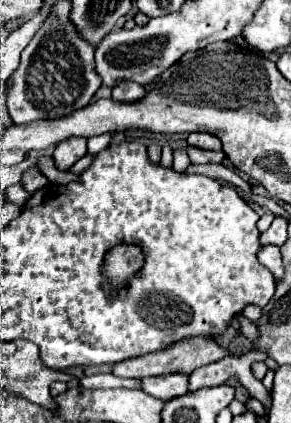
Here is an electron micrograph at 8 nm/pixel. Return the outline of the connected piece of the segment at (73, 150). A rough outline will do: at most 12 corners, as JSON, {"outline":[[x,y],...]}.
{"outline":[[68,138],[52,154],[58,170],[70,170],[86,154],[86,138]]}

